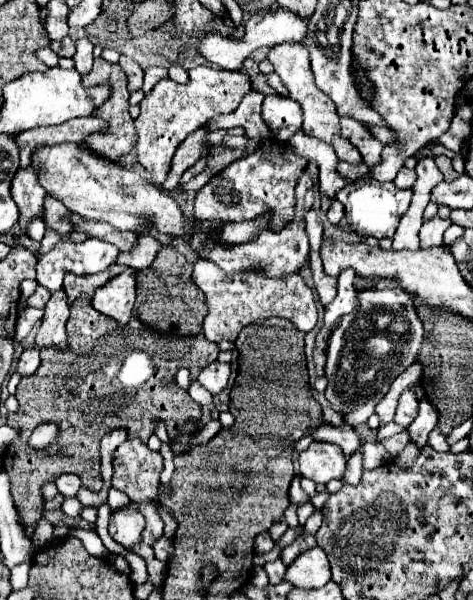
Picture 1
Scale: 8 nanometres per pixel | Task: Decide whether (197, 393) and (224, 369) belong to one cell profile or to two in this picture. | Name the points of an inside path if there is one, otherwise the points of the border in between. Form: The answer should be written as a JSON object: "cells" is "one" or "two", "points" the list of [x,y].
{"cells":"two","points":[[195,378],[215,397]]}

